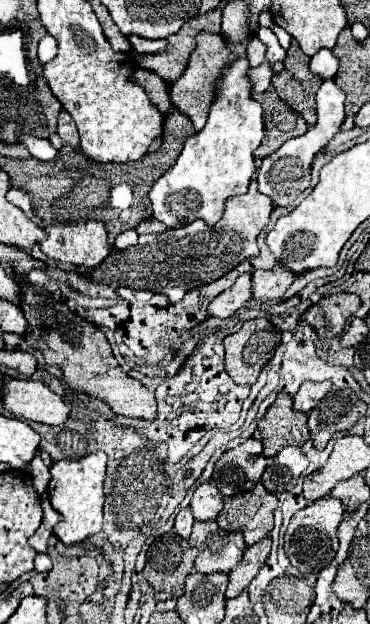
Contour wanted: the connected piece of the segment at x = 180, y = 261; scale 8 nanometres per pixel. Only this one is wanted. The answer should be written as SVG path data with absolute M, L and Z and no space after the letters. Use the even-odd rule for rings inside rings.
M253 179L245 195L225 201L225 213L215 225L207 225L205 221L197 219L179 229L139 235L139 245L107 255L107 259L97 265L93 273L79 273L79 277L87 283L103 283L109 287L149 289L153 293L165 295L171 303L177 303L187 291L219 279L219 275L225 275L243 259L257 255L259 247L255 239L259 231L269 223L271 211L271 199L257 191L257 181Z

